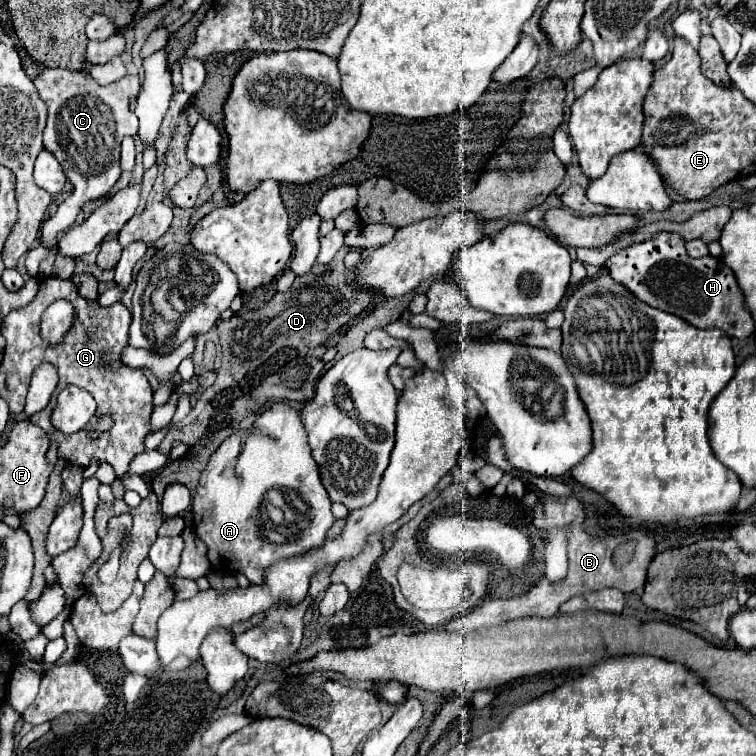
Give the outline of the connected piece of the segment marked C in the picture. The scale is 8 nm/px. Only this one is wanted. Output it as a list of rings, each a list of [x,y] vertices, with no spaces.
[[[45,69],[35,79],[35,89],[39,91],[39,97],[45,101],[49,111],[47,127],[43,133],[43,145],[57,157],[57,161],[65,171],[65,177],[75,187],[73,193],[59,205],[57,213],[49,219],[49,225],[43,225],[41,229],[41,241],[53,247],[53,255],[41,263],[39,275],[49,277],[53,259],[57,255],[59,235],[75,223],[77,213],[87,201],[103,199],[121,175],[119,169],[121,141],[127,135],[137,135],[139,119],[129,109],[129,101],[139,93],[139,77],[131,73],[115,83],[101,87],[85,71]]]

